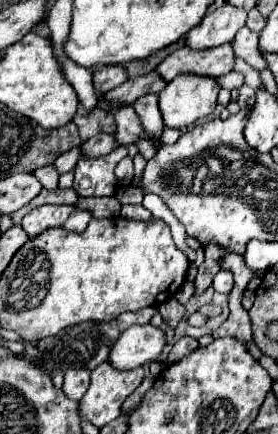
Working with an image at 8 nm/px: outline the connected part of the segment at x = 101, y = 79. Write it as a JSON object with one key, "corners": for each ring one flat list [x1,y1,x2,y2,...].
{"corners":[[107,67,107,69,97,69,93,73,93,87,97,97,101,97,103,93,119,87,121,83,127,81,127,71,123,67]]}

